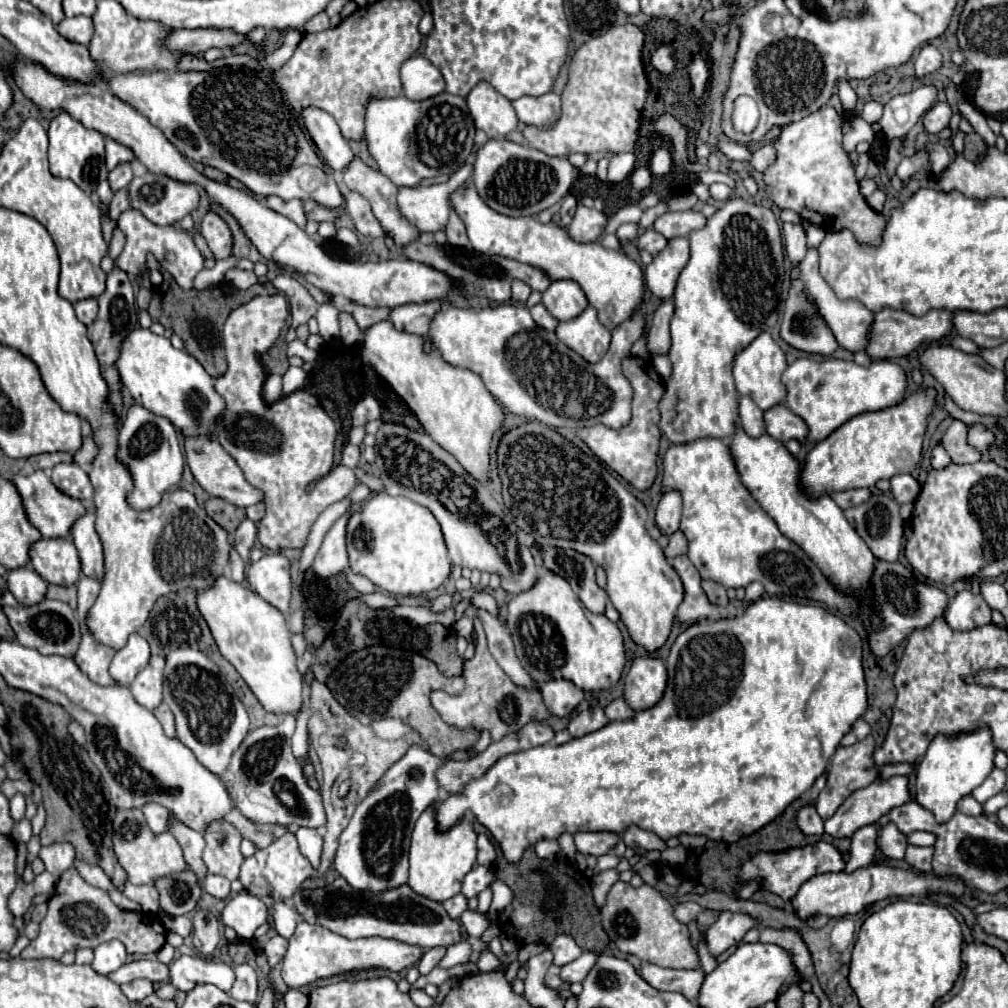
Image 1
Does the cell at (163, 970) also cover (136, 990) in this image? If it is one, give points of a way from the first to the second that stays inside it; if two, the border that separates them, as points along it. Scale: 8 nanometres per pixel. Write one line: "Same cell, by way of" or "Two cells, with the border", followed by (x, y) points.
Two cells, with the border (120, 986), (122, 984), (131, 983), (131, 981), (136, 981), (137, 979), (148, 979), (148, 982), (153, 982), (155, 987)

